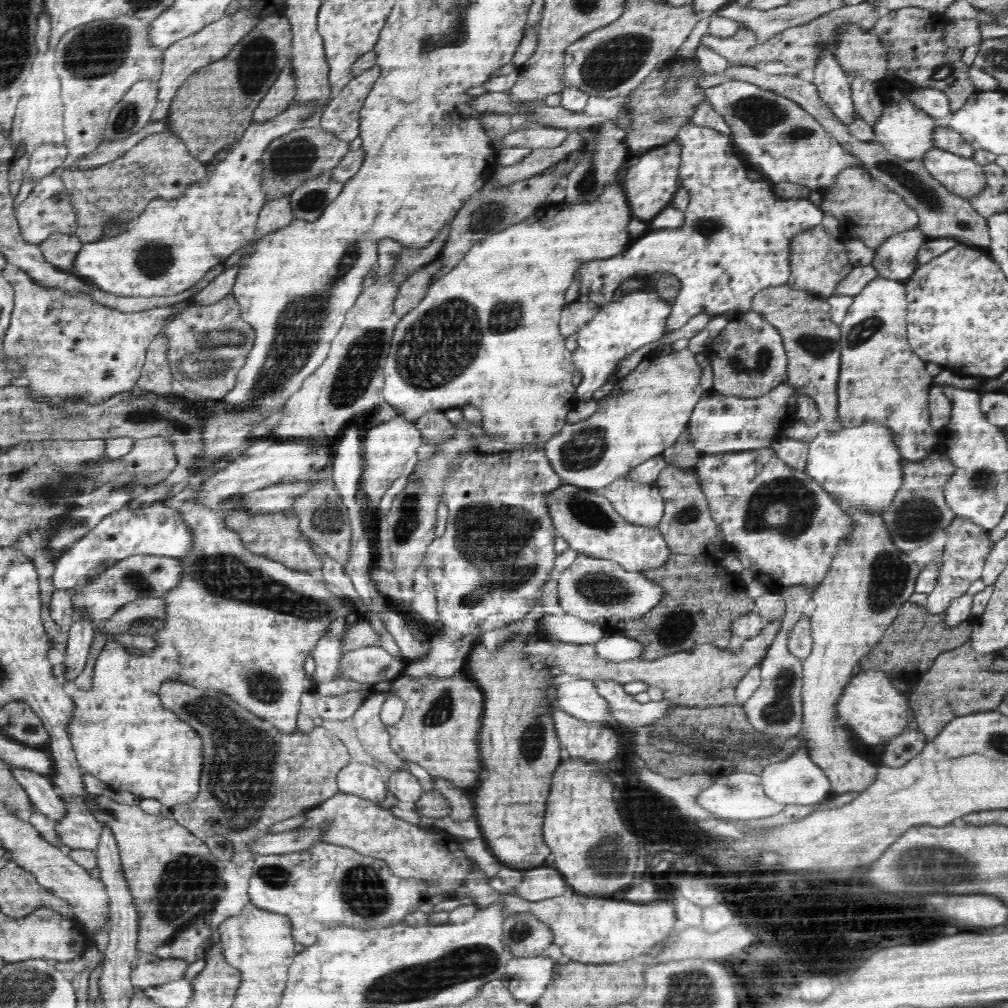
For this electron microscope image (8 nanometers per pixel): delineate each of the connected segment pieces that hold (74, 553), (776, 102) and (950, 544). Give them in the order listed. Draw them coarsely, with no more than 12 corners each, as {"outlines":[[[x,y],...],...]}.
{"outlines":[[[158,501],[99,520],[54,561],[71,589],[108,560],[184,558],[194,535]],[[734,79],[704,95],[772,184],[823,194],[860,160],[811,114]],[[968,519],[952,521],[927,596],[931,614],[982,578],[995,543],[990,530]]]}

